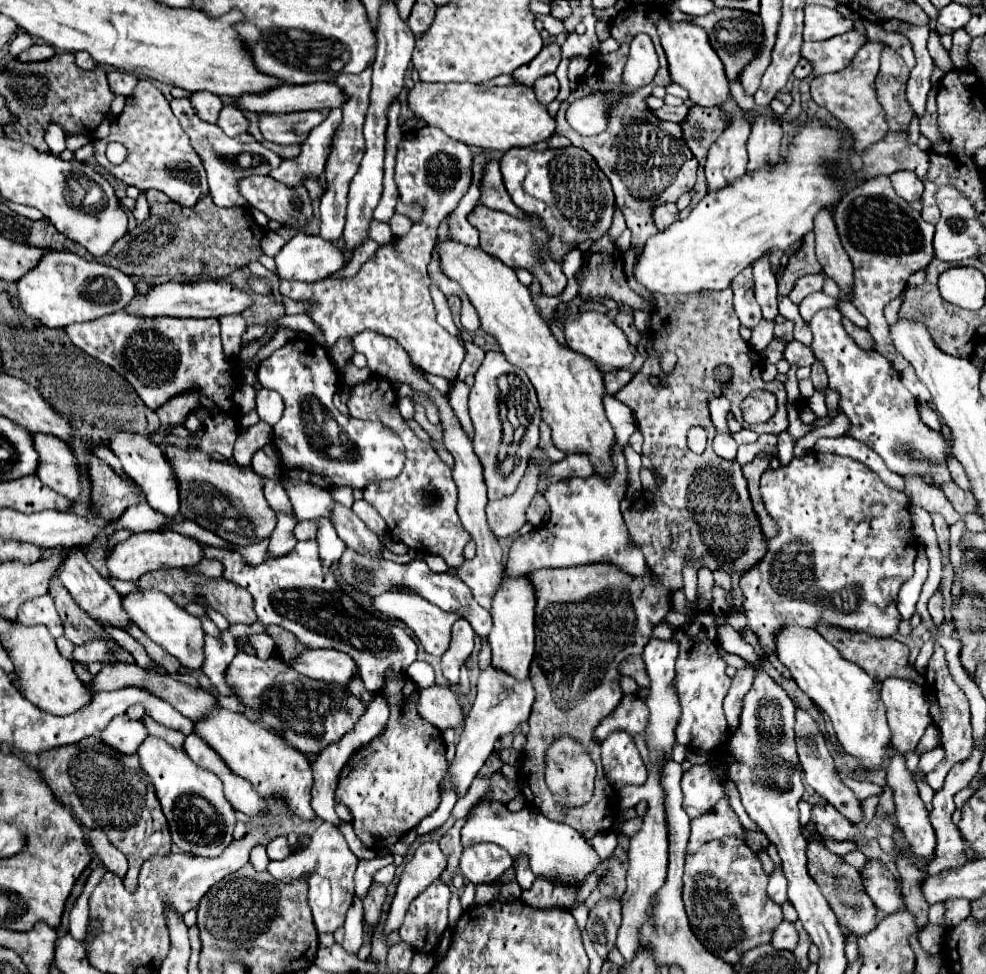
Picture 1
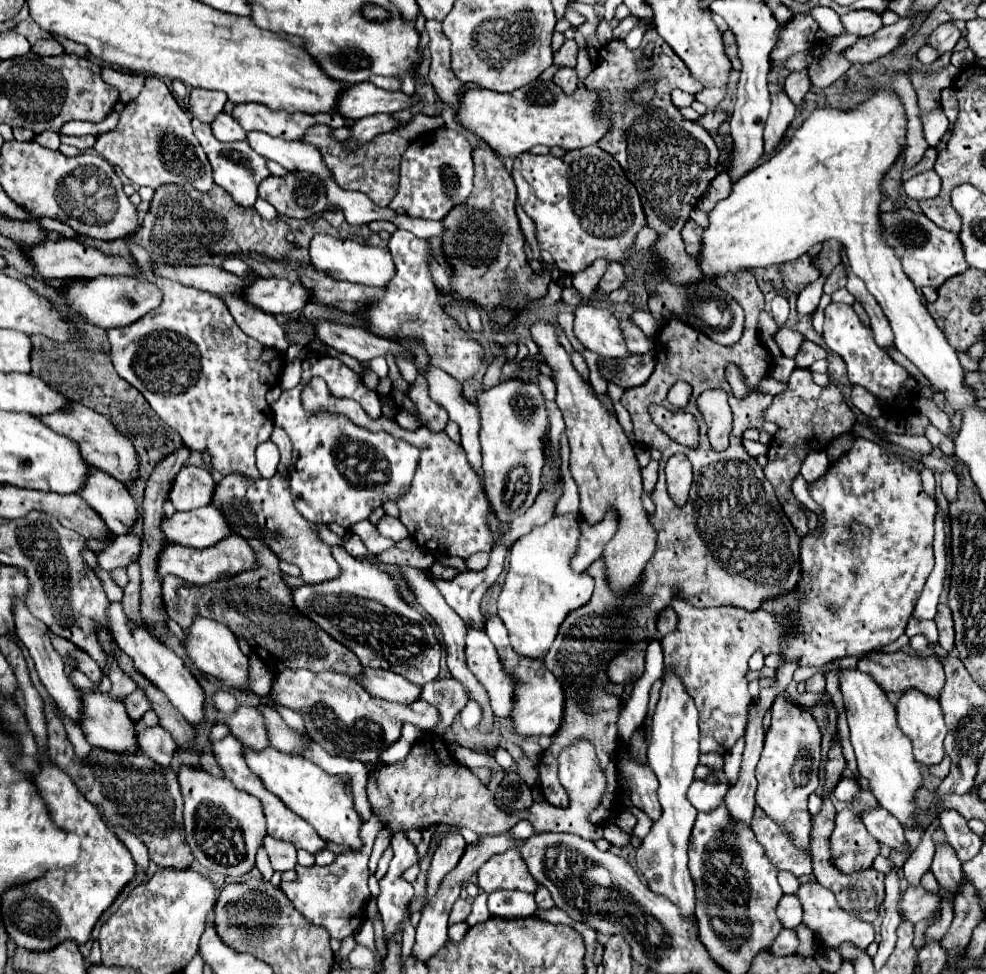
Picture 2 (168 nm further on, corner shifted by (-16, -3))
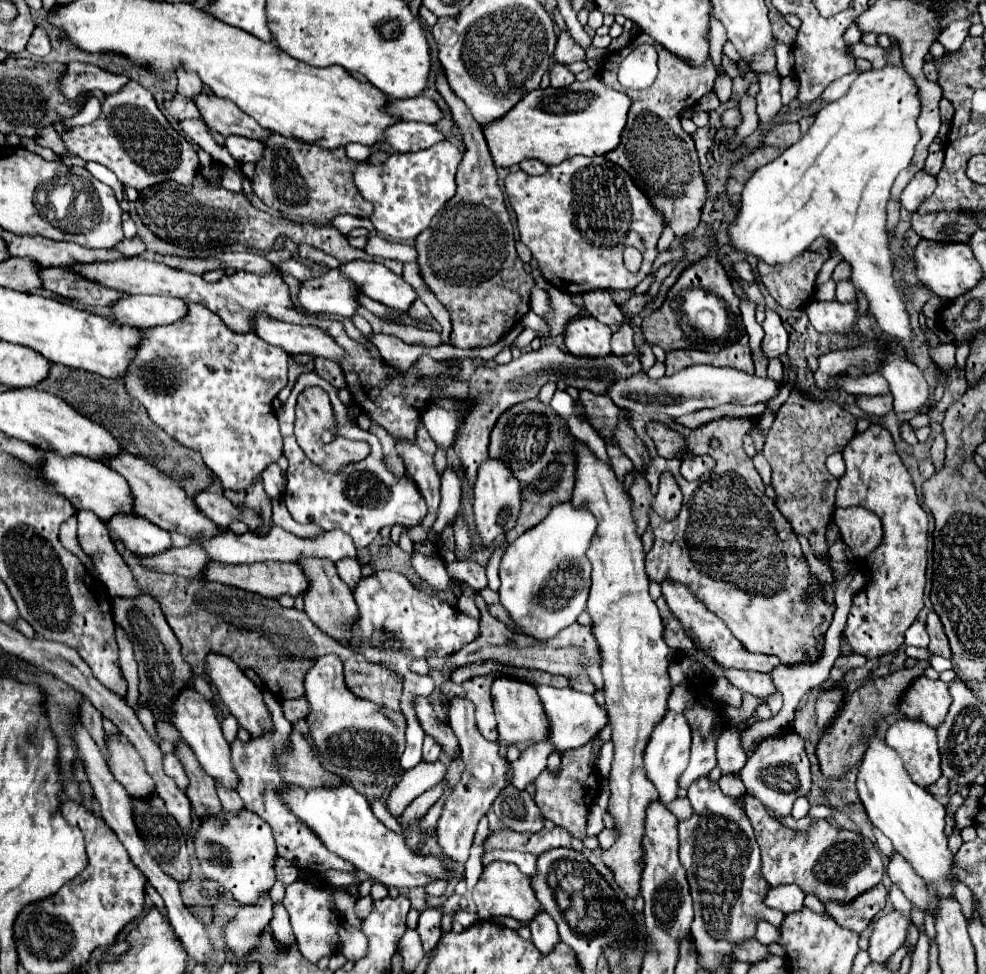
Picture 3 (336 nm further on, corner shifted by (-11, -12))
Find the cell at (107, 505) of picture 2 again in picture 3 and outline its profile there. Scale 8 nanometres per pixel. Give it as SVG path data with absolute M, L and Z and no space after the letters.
M113 516L107 528L119 534L125 546L143 558L163 554L171 548L171 536L141 516Z

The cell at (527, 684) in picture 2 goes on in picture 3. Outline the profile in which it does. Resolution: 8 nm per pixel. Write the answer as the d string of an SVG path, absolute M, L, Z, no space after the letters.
M535 686L549 720L549 742L553 742L559 750L575 750L583 744L589 744L607 724L605 710L595 702L593 696L571 690L571 688L551 688L551 686Z

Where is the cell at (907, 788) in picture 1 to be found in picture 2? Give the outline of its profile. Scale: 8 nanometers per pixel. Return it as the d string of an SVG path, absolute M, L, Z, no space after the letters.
M936 843L936 853L934 853L930 871L934 873L938 883L950 889L952 893L958 891L958 885L964 879L964 873L960 871L960 867L962 867L962 861L958 859L954 847L950 843Z

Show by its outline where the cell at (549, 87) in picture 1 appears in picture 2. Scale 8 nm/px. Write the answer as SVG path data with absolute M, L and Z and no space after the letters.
M558 69L556 75L554 75L554 83L560 85L560 89L564 93L570 93L572 95L572 91L576 91L576 87L578 87L576 71L574 69Z

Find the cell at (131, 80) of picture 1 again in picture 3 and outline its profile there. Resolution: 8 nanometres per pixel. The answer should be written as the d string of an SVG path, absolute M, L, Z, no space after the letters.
M71 62L67 64L65 74L59 78L59 90L67 100L77 100L89 90L113 94L115 90L119 90L119 86L125 86L127 80L129 78L125 74L115 74L93 64Z

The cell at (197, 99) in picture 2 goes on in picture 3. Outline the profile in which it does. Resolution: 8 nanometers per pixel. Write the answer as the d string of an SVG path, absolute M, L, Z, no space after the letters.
M179 68L175 76L177 76L177 94L193 98L195 94L203 92L203 82L199 80L199 76L195 76L195 72L187 72L185 68Z

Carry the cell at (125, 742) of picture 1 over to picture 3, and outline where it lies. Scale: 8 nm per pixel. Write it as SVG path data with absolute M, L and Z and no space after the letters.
M165 754L163 768L165 768L165 774L171 776L181 790L187 790L189 778L187 778L187 774L185 774L185 770L183 770L183 766L181 766L181 762L179 762L179 758L175 754Z

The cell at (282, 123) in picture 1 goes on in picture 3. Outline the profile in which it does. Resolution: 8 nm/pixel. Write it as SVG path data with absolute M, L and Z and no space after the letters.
M201 92L199 96L193 98L193 102L197 104L205 124L211 130L221 132L223 136L235 134L235 136L247 136L253 140L261 140L271 134L269 130L255 124L255 120L247 116L245 112L241 112L235 104L231 104L231 100L223 100L215 94Z

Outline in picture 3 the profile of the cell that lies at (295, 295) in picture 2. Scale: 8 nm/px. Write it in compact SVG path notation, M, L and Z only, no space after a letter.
M329 270L317 280L303 282L299 290L299 304L309 314L329 314L329 316L347 316L351 318L357 308L357 296L361 288L351 284L341 272Z

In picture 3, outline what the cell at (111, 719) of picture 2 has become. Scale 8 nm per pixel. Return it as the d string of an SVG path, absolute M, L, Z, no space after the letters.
M109 736L107 746L109 746L109 770L115 776L115 780L125 786L129 796L147 796L147 792L155 792L155 782L145 772L145 764L139 752L135 752L135 746L125 736Z

